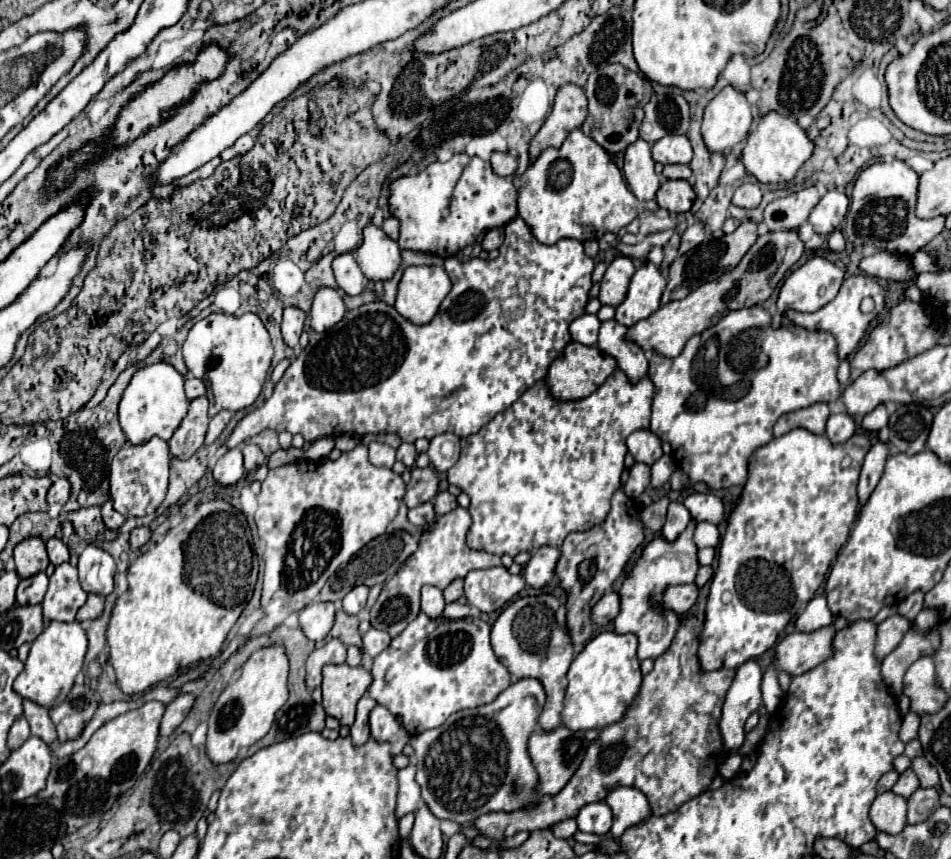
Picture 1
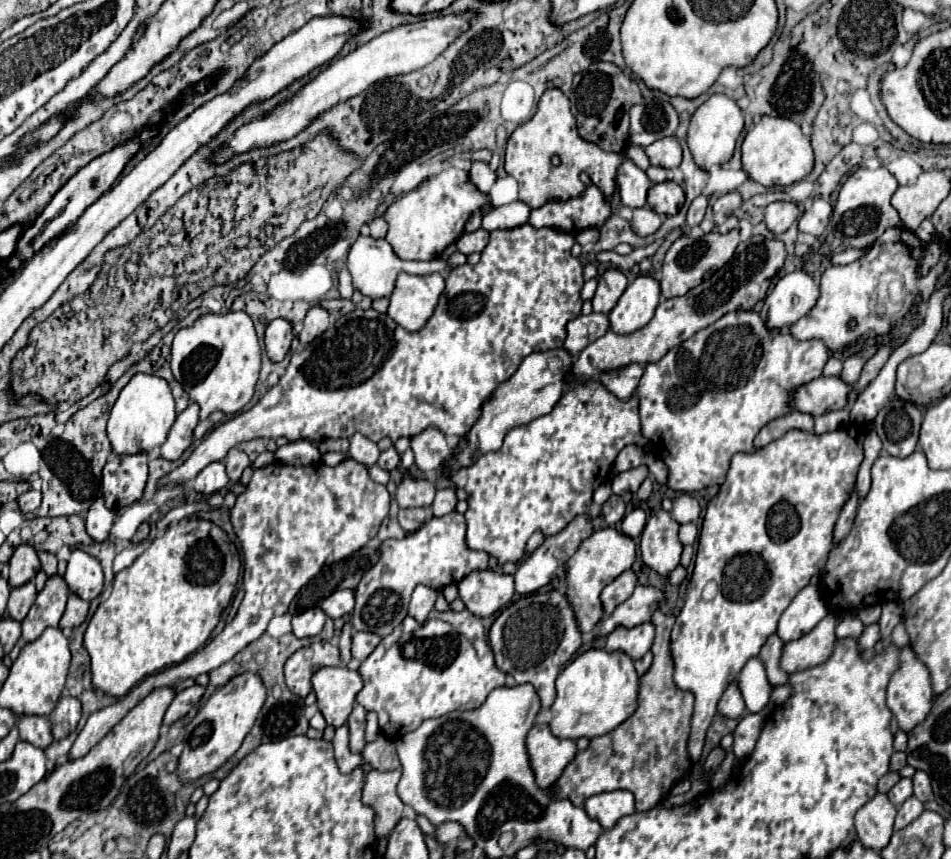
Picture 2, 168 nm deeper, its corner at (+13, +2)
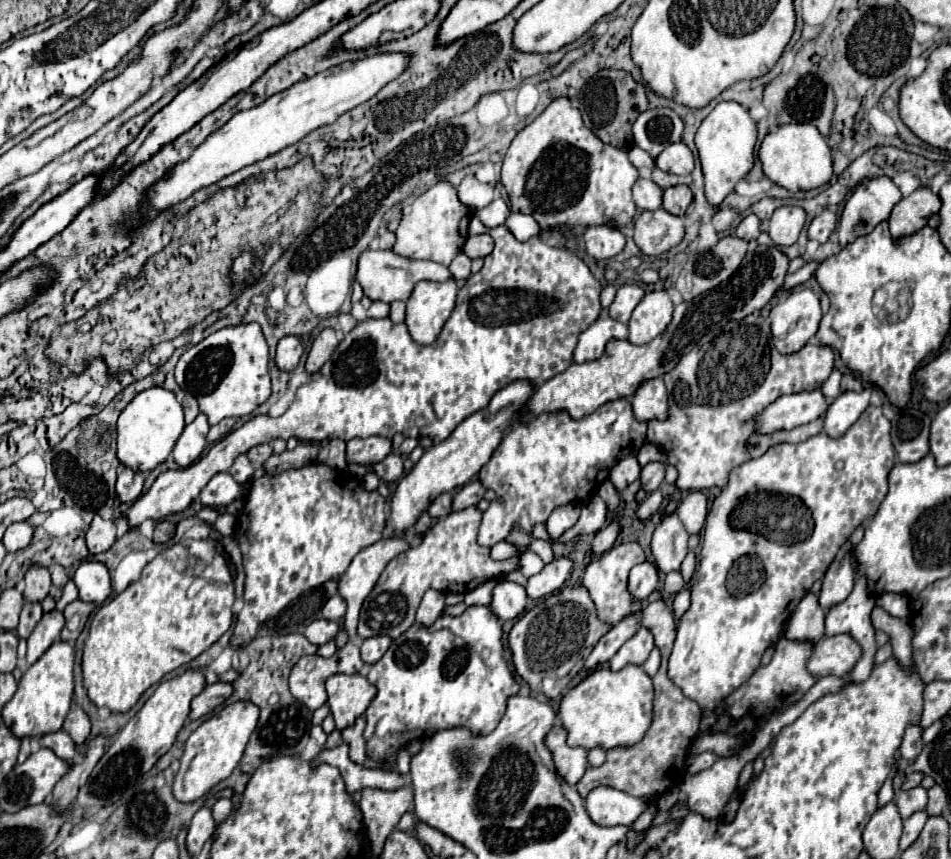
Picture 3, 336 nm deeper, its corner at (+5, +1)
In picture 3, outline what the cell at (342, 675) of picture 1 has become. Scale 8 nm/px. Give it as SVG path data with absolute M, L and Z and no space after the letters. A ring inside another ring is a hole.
M333 675L327 679L327 705L333 711L337 729L345 729L365 713L377 689L361 675Z

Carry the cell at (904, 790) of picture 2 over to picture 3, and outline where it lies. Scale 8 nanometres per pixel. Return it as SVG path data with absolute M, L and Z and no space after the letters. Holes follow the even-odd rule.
M915 787L911 791L901 791L895 797L895 805L903 819L911 817L911 813L923 811L927 807L927 791L923 787Z

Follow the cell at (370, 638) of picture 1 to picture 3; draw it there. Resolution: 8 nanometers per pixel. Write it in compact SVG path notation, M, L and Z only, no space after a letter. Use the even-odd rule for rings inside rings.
M369 637L361 643L361 657L365 663L375 663L383 657L383 653L389 649L391 645L391 639L389 637Z

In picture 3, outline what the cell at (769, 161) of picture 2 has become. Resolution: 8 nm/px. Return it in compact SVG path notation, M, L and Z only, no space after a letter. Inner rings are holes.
M781 125L775 133L769 133L759 149L759 159L763 163L763 173L773 183L789 191L809 191L825 185L833 175L831 149L825 137L815 129L815 125Z

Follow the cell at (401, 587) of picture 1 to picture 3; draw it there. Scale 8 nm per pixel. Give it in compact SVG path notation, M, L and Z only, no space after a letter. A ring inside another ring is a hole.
M477 507L453 511L451 515L439 519L425 533L419 547L411 547L409 551L393 557L383 569L369 597L363 601L357 635L361 639L369 639L375 635L387 635L391 639L397 639L415 623L415 611L427 589L437 589L443 593L469 593L487 579L495 579L519 569L519 555L529 549L533 537L529 533L523 533L523 529L515 525L511 533L517 553L505 561L493 561L491 549L485 549L477 543L479 519L481 511Z

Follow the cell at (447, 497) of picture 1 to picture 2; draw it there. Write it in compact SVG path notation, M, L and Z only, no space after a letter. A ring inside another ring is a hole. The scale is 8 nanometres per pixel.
M445 488L445 490L439 490L433 504L431 504L431 510L435 516L445 516L449 512L455 510L455 504L457 504L457 498L455 498L455 490L453 488Z

